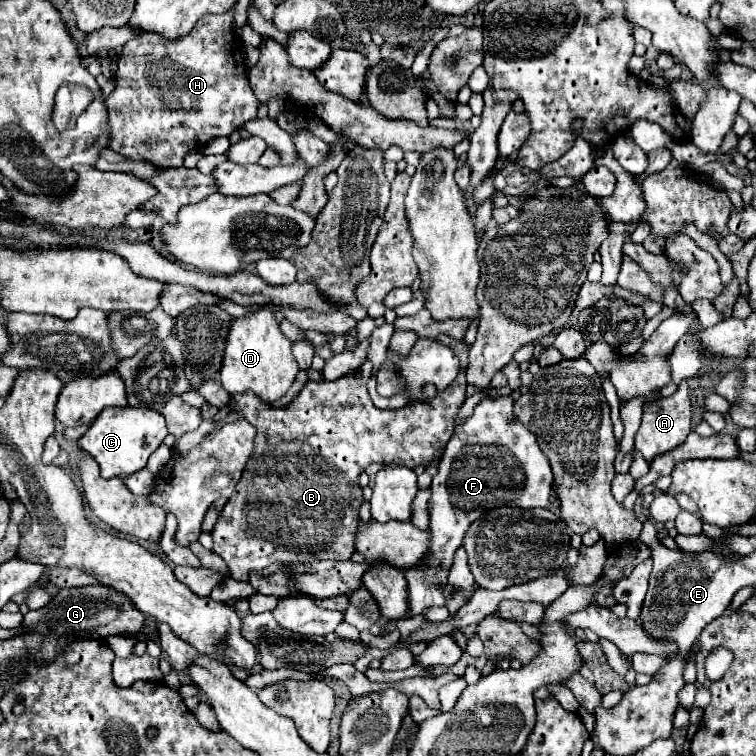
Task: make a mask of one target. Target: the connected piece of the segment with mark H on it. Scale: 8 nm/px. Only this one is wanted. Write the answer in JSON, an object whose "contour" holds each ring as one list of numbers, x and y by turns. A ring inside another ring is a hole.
{"contour":[[235,5,229,13,201,17,195,27,177,41,165,41,157,33,145,33,123,45,117,61,115,91,107,97,109,115,109,149,131,159,153,161,157,167,183,167,183,157,189,151,201,149,207,141,231,135,241,125,257,117,257,97,249,89,247,67,241,59,239,41,235,37]]}

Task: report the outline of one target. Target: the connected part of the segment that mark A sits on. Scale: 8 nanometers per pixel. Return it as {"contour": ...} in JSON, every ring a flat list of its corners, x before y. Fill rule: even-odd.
{"contour":[[683,379,671,397,653,401,653,405,649,405,649,409,643,409,641,427,635,435,635,449,639,449,641,455,647,461,651,461,655,455,661,455,661,453,681,445,689,433,691,433,691,399,689,399,689,383,687,383,687,379]]}

